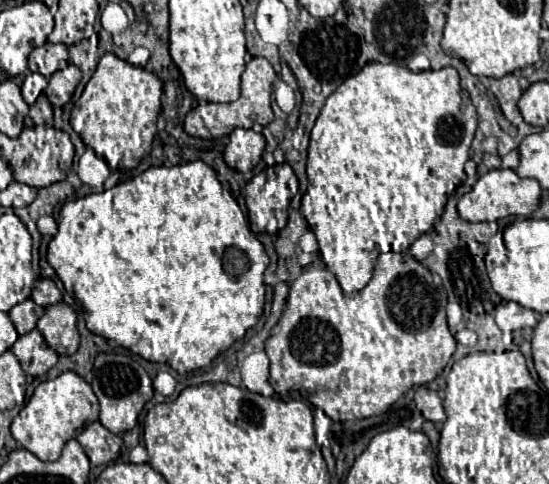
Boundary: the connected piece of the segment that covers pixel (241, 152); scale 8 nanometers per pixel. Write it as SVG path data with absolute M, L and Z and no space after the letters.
M234 129L224 149L224 161L228 167L246 173L258 165L264 147L266 139L262 133L256 133L252 129Z

